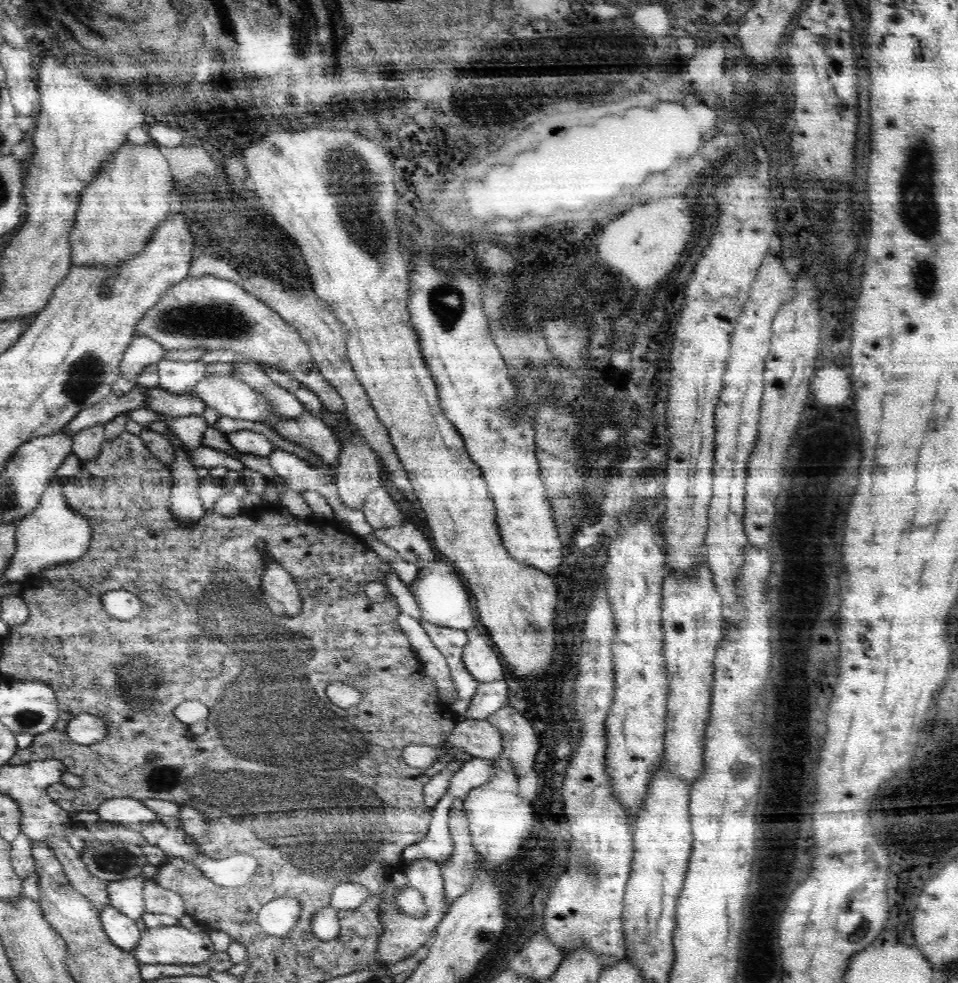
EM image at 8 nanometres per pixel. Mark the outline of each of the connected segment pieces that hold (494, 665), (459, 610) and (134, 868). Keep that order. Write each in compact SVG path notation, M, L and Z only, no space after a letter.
M488 635L474 636L463 648L462 660L468 672L479 683L496 682L504 679L502 660L492 649L491 638Z
M436 558L432 564L420 569L410 589L416 596L416 602L424 621L464 631L474 627L476 618L474 618L474 610L470 604L470 593L464 588L460 575L448 561L443 562Z
M91 840L81 858L90 874L107 882L129 881L143 876L146 855L142 847L129 842Z

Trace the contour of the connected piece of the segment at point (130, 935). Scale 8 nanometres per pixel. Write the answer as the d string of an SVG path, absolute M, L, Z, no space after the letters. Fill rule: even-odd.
M110 904L99 912L99 917L109 939L120 949L132 953L141 937L136 921Z

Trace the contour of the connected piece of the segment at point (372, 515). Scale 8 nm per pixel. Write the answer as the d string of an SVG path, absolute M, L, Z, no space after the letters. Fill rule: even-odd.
M383 485L368 493L361 509L374 529L392 528L405 523L400 504L392 499Z

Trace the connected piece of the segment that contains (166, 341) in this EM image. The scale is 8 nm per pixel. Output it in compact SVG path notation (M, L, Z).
M216 276L201 278L187 277L176 284L160 298L158 304L152 306L141 318L134 330L136 336L146 336L160 344L167 352L178 350L232 350L254 362L268 364L283 370L287 374L313 390L321 400L323 408L336 413L345 412L345 404L336 387L332 386L320 372L314 362L307 343L301 338L296 327L286 322L274 309L258 299L246 289L236 286L230 280L220 280Z

